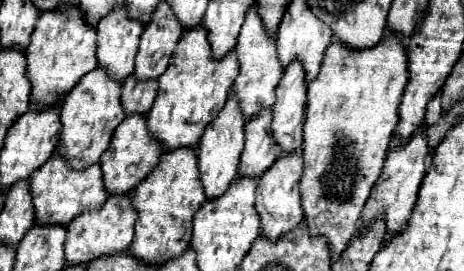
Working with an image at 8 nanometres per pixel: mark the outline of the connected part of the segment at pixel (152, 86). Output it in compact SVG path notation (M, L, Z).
M128 76L122 86L120 102L124 106L124 114L148 114L156 98L156 80L138 82L134 76Z

